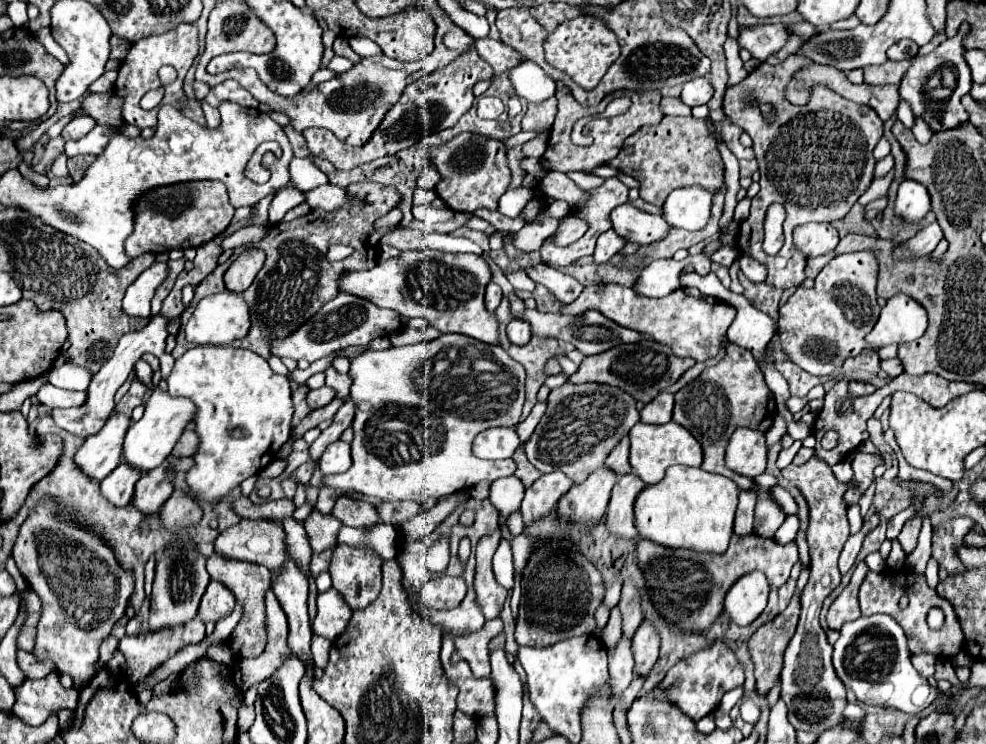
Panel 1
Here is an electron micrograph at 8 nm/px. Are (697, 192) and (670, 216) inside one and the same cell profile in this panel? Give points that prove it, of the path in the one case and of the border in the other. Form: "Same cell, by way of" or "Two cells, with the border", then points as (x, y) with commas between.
Same cell, by way of (682, 202)

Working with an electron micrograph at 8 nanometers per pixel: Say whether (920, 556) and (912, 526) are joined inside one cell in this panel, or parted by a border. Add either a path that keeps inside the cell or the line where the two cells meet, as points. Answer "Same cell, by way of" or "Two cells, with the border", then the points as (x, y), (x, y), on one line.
Two cells, with the border (906, 556), (909, 556), (917, 547), (920, 529), (922, 528), (921, 521)

